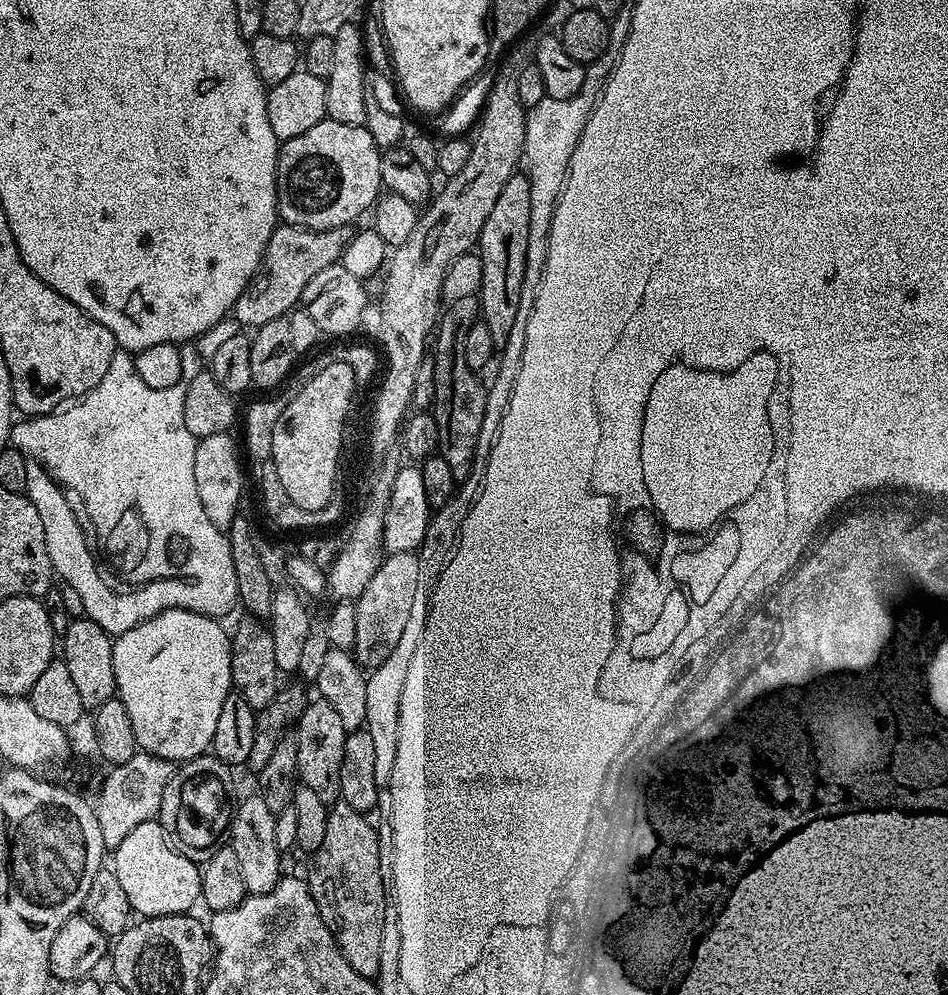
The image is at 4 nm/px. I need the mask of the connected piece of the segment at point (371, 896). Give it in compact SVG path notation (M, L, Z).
M343 802L331 805L326 818L326 835L322 837L322 846L318 846L311 860L312 869L306 873L306 879L310 894L318 906L318 914L322 914L322 922L326 922L346 962L350 962L350 966L354 966L358 974L369 978L379 977L382 958L382 926L384 915L390 904L389 901L384 901L386 878L380 869L380 843L375 823L365 813L354 810Z

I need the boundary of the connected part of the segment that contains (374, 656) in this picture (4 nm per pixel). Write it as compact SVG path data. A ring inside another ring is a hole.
M413 552L389 553L354 602L355 646L352 653L356 663L366 670L386 660L405 629L418 585L417 558L418 554Z

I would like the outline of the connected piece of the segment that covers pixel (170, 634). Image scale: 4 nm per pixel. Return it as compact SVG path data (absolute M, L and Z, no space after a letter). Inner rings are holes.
M171 608L115 637L112 653L116 696L124 703L122 712L130 720L139 751L173 762L187 762L195 756L205 755L211 749L222 702L226 702L233 691L230 670L232 642L229 633L224 633L220 624L223 623L211 616Z

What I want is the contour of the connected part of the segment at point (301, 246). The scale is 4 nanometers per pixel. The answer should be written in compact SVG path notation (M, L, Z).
M281 223L270 234L270 242L266 242L260 268L238 298L234 318L245 329L255 330L266 322L287 317L300 304L300 295L302 290L306 290L306 282L310 282L314 274L326 270L326 266L339 261L352 234L353 229L348 226L314 230Z

